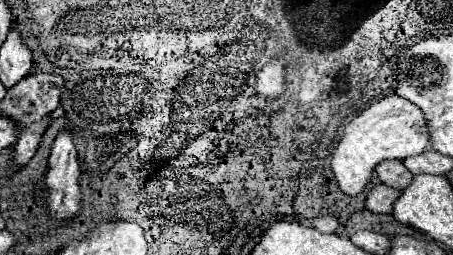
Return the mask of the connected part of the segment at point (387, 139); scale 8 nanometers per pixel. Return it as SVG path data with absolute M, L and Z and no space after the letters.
M392 94L374 102L344 128L340 140L334 144L330 162L340 190L348 196L358 196L370 184L372 172L380 162L406 160L426 150L430 150L430 134L426 130L424 112L416 104L406 102L406 98Z

